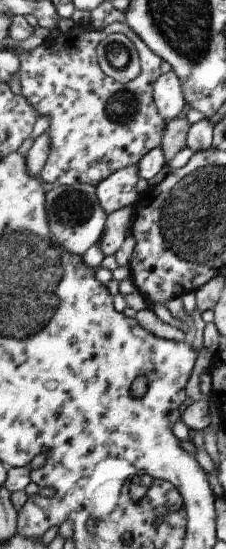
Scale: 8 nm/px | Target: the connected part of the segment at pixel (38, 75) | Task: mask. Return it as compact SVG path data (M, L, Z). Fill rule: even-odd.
M115 22L100 30L74 25L66 33L55 32L35 48L18 55L19 69L16 73L20 83L20 94L36 111L37 117L48 118L46 133L49 140L49 153L39 179L53 186L89 184L96 186L114 171L136 163L151 149L160 145L166 121L157 113L152 98L152 83L159 77L162 59L157 57L140 37L126 24ZM120 33L128 37L141 63L139 75L127 84L120 84L108 78L96 62L96 45L106 35Z

